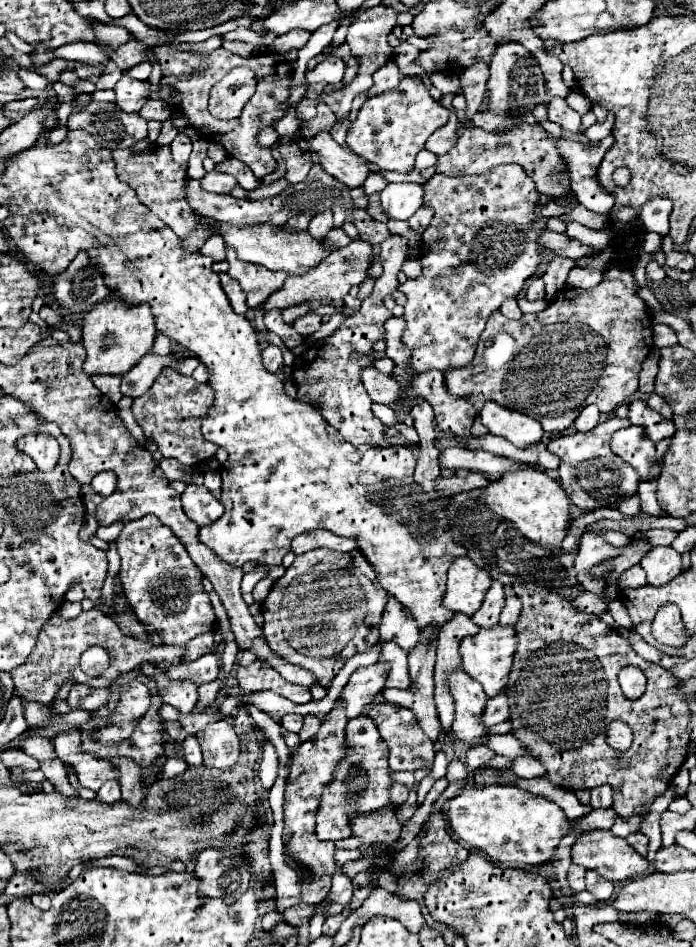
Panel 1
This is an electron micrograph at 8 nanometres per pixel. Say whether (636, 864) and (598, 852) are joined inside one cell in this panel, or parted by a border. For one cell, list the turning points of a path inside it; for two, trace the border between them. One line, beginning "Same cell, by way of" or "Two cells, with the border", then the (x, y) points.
Same cell, by way of (617, 855)

